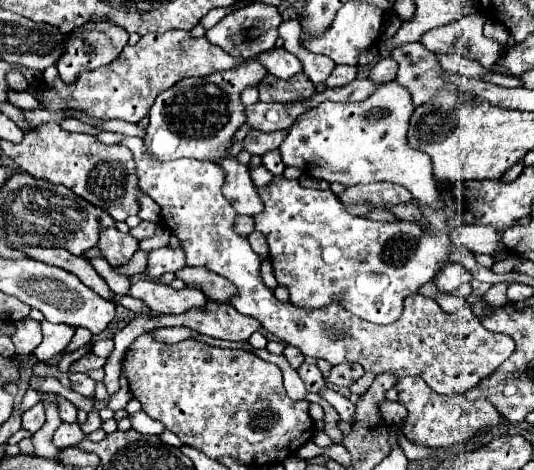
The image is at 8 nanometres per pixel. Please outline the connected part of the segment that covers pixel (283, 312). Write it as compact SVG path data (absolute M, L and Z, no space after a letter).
M123 137L119 145L125 145L133 153L139 187L161 207L163 225L181 241L187 265L207 267L231 281L237 287L237 293L229 299L231 305L239 313L257 319L269 333L287 345L301 349L303 355L327 359L331 365L357 361L365 371L377 375L393 371L397 379L417 375L437 393L459 395L493 375L493 371L513 353L513 339L487 331L473 315L471 305L463 305L457 313L449 315L435 299L411 295L405 299L405 309L397 321L375 325L335 303L325 309L305 311L291 303L277 301L273 291L261 281L261 257L251 249L249 239L235 231L237 211L221 195L225 171L219 165L197 159L157 163L157 159L145 155L139 137Z

